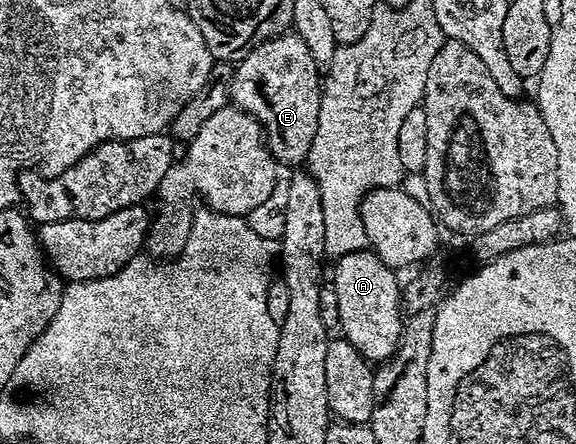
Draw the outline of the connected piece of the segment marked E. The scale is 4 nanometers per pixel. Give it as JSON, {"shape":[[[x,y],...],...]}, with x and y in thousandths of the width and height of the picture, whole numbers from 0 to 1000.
{"shape":[[[509,77],[479,81],[474,90],[462,90],[439,108],[427,128],[405,146],[405,155],[406,173],[399,178],[399,223],[455,286],[455,304],[464,333],[469,336],[469,349],[490,374],[517,369],[523,360],[526,367],[538,349],[542,311],[549,311],[559,227],[556,146],[542,131],[542,122],[535,122],[535,104],[528,104],[524,88]]]}

